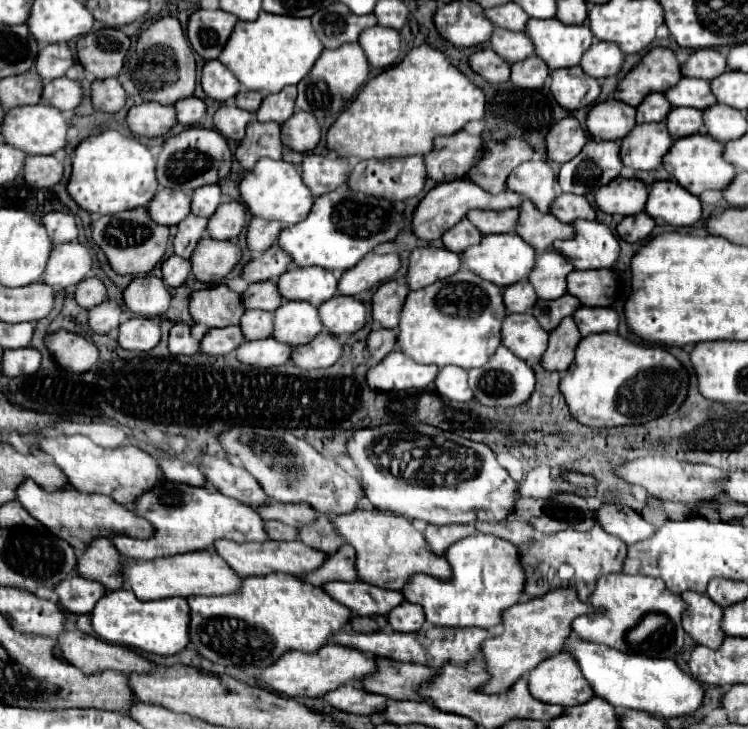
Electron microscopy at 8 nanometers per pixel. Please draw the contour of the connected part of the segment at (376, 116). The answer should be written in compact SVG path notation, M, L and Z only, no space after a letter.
M417 46L407 52L407 56L383 70L379 76L371 78L357 98L341 112L341 116L327 130L327 150L335 150L339 158L401 158L413 154L427 154L433 150L433 138L439 134L455 134L471 120L481 120L485 114L485 96L473 86L465 74L461 74L443 52L431 46Z

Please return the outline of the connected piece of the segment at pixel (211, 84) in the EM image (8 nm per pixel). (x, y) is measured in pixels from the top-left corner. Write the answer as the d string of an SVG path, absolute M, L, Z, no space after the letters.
M207 60L201 70L201 88L209 98L225 102L241 90L241 84L219 60Z

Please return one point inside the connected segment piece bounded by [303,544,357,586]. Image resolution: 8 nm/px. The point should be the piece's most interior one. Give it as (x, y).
(340, 566)

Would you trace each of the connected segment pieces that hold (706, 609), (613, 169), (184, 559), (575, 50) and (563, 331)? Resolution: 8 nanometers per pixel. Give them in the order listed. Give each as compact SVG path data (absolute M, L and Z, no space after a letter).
M685 592L681 594L689 608L683 614L683 628L685 632L697 642L705 644L707 648L717 650L727 634L721 628L723 608L715 604L707 594L693 594Z
M591 140L569 162L561 166L559 186L571 194L591 194L591 190L609 184L621 174L623 162L619 158L619 142Z
M213 548L193 552L193 554L179 554L173 558L155 558L149 562L141 560L123 560L123 576L125 584L135 592L139 600L163 600L173 596L223 596L235 594L241 588L241 578L231 566L215 554Z
M531 18L525 24L525 36L533 42L535 56L539 56L549 70L577 66L585 50L593 44L593 34L587 24L567 26L557 18Z
M571 316L563 318L561 324L549 332L549 346L541 356L541 366L545 370L553 370L559 374L565 372L573 362L573 350L579 340L581 340L581 334L573 318Z

